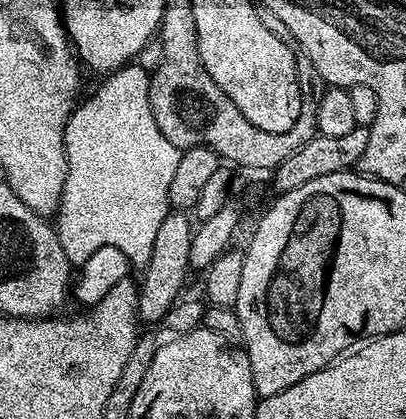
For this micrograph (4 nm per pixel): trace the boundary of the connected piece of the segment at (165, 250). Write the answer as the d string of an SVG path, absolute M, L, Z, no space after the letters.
M180 209L169 210L168 216L158 225L158 237L154 237L154 249L150 249L150 261L143 267L139 276L138 286L140 296L136 306L139 322L144 325L159 324L162 317L166 317L169 309L178 302L184 287L184 282L190 276L190 241L194 223L187 219L185 212Z

